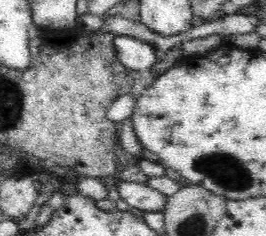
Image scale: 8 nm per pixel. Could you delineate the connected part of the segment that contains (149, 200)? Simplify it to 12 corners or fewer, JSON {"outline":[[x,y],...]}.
{"outline":[[145,183],[114,184],[136,212],[163,211],[168,197]]}

